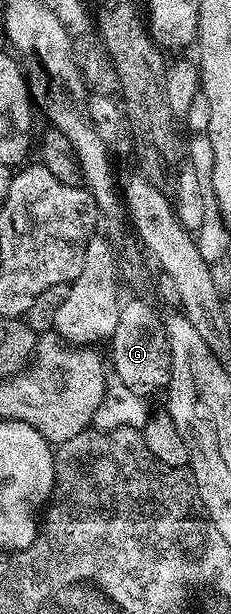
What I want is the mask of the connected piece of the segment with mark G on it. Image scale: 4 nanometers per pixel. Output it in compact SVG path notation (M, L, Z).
M126 299L122 303L119 323L115 325L111 343L113 343L112 375L119 382L123 382L123 386L127 386L127 390L135 390L140 396L149 398L152 397L152 392L157 392L160 388L161 391L168 389L169 375L171 374L171 354L165 337L165 325L162 317L160 315L157 317L156 310L147 301Z

